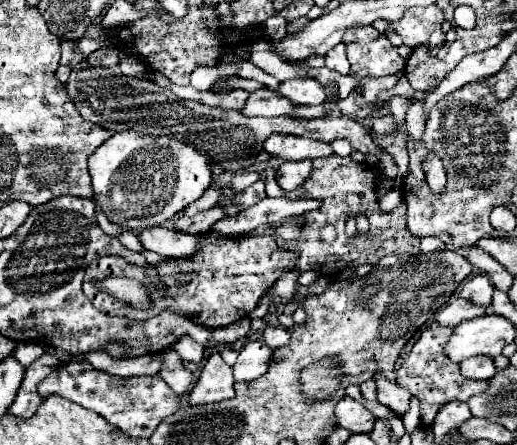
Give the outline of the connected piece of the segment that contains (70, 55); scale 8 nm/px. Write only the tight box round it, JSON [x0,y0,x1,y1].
[61,41,85,67]

